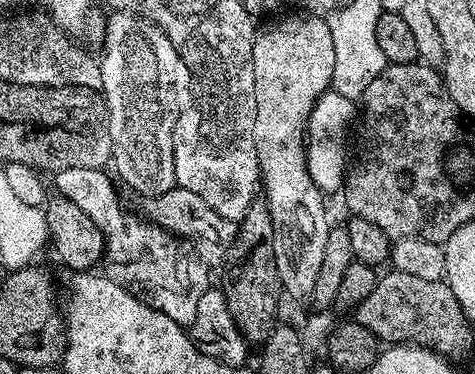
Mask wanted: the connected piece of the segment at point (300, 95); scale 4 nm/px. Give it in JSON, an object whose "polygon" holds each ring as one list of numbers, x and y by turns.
{"polygon":[[287,16,284,20,276,22,272,28,267,28,258,33,255,37,255,45,253,46,253,78,255,79,255,101,257,102,257,110,255,111,255,121,253,122,253,142,257,146,257,158,259,159,259,175,261,177,261,188,265,193,265,199,270,208,276,211,275,220,275,239,274,246,277,247,278,258,278,273,282,281,287,281,289,286,297,290,297,301,310,301,315,294,317,286,317,270,321,270,321,258,325,258,325,238,329,238,329,230,333,226,332,221,327,221,327,204,324,193,319,191,319,188,313,182,313,178,307,169,307,150,305,147,305,137,307,134,307,123,311,117,313,106,323,93,331,88,331,79,333,78,333,34,329,30,326,19,319,16]]}

